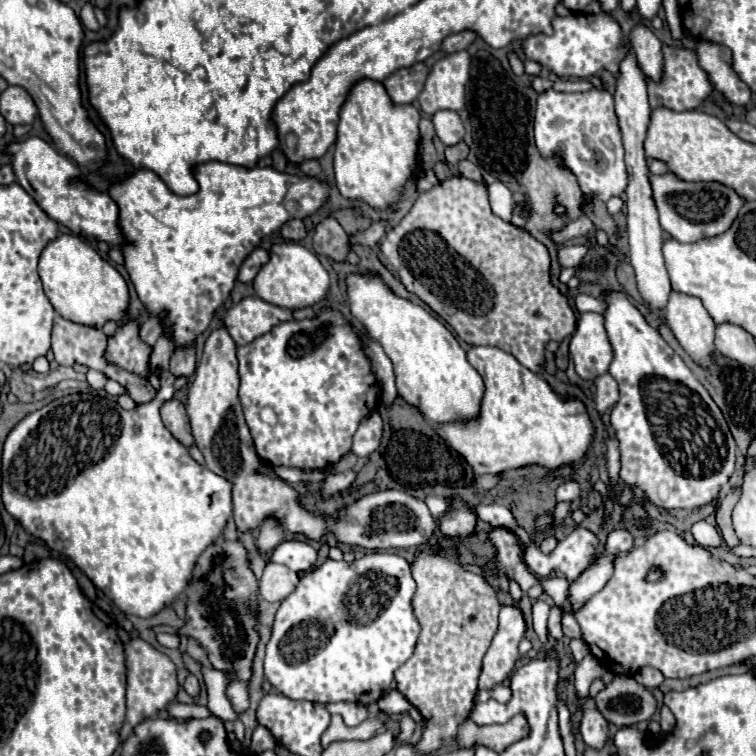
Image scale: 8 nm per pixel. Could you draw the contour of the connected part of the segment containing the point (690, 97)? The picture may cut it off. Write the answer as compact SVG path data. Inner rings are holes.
M664 46L664 76L660 82L650 82L648 80L648 96L650 96L650 106L666 106L670 110L694 110L700 106L700 102L712 92L712 84L708 80L708 74L698 66L696 52L678 48L678 46Z

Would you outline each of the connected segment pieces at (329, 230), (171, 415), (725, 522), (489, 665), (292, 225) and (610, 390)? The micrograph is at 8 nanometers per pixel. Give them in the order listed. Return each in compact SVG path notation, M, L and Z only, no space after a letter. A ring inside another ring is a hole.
M332 216L324 218L316 224L314 230L314 250L322 256L332 258L334 262L344 262L350 246L348 246L348 234L340 226L340 222Z
M168 400L162 404L162 422L182 446L190 448L196 444L194 436L192 436L192 428L190 428L186 408L180 400Z
M740 488L730 490L730 492L726 494L726 498L720 500L718 510L716 510L716 522L718 522L720 530L722 530L722 536L724 536L724 542L726 542L728 548L740 546L740 540L736 538L734 528L732 528L732 520L730 520L730 514L732 514L732 508L734 508L738 496L740 496Z
M502 606L500 610L500 628L484 656L482 672L478 678L478 688L494 688L514 670L516 660L520 658L518 642L524 638L526 624L522 612L516 606Z
M292 218L292 220L288 220L288 222L280 228L279 234L282 234L282 238L285 241L298 242L306 237L307 230L303 220Z
M610 374L598 376L594 384L596 384L596 406L600 412L618 402L618 384Z

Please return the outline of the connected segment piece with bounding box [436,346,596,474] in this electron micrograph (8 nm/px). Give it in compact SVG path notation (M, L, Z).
M474 346L468 352L468 362L480 372L486 384L480 418L436 428L468 460L476 474L498 474L530 464L554 470L580 462L586 456L594 442L596 426L582 400L564 400L544 378L500 348Z

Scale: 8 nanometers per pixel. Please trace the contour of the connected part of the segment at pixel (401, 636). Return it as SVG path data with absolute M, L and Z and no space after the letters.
M372 552L372 554L366 554L362 558L356 558L354 562L326 558L326 562L322 562L316 570L302 574L296 590L288 598L282 600L282 606L276 612L276 620L272 626L272 638L266 646L266 660L264 660L264 672L266 672L268 682L276 690L280 690L282 694L286 694L288 698L294 698L294 700L310 700L310 702L320 702L320 704L330 704L330 702L372 704L372 702L378 702L378 698L390 688L390 684L394 680L394 670L400 668L412 656L416 640L420 636L420 624L418 624L418 618L414 614L414 608L412 608L414 592L416 592L416 582L414 582L412 572L410 572L410 562L398 554Z

